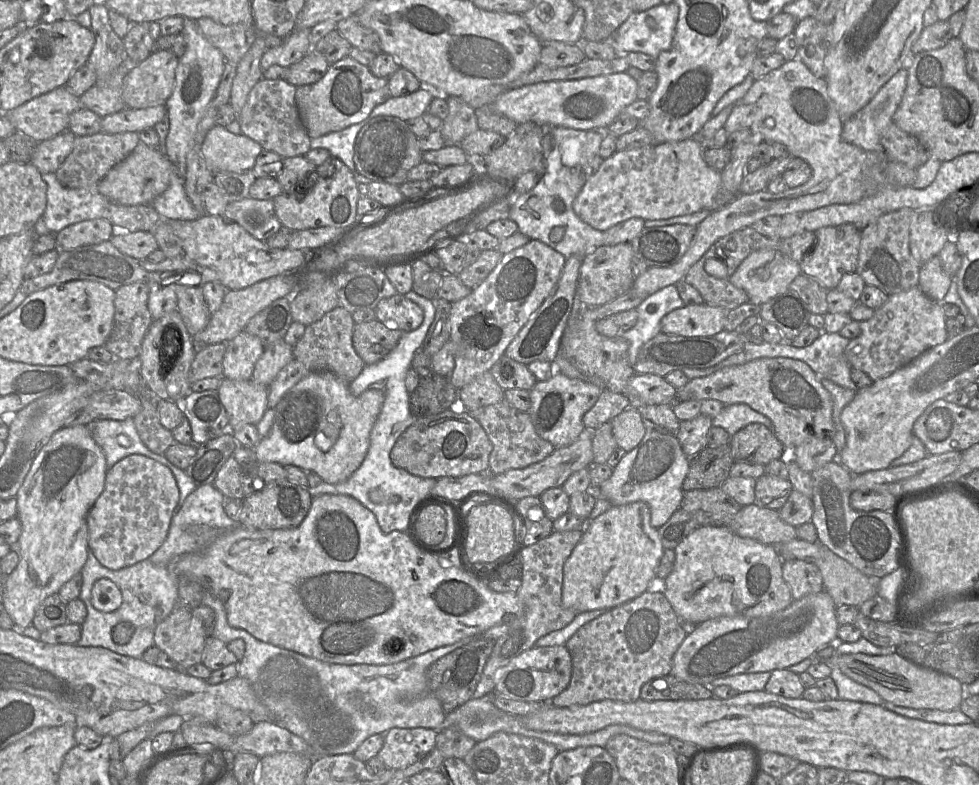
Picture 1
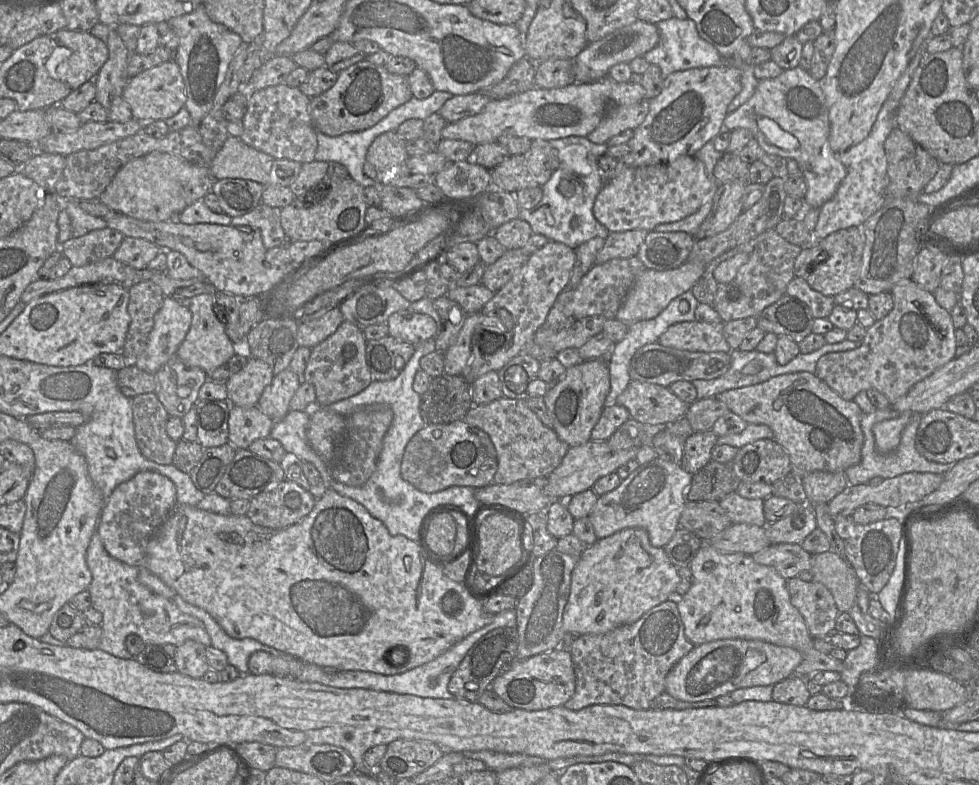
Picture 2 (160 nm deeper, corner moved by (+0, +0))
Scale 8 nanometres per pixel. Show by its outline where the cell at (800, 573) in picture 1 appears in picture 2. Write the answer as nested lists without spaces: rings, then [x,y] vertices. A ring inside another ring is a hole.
[[[799,577],[787,581],[792,605],[803,617],[812,638],[828,639],[835,632],[839,614],[831,592],[820,582],[804,581]]]

